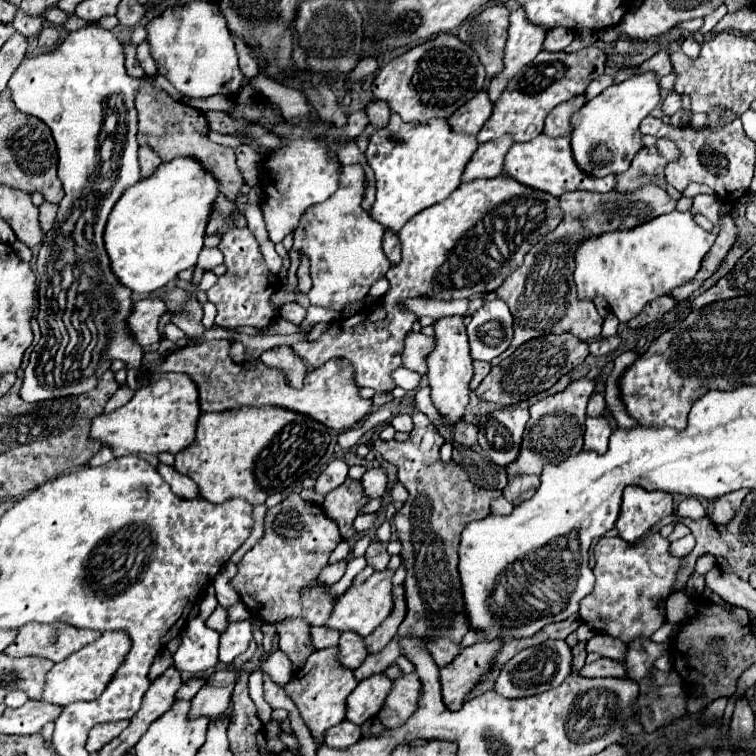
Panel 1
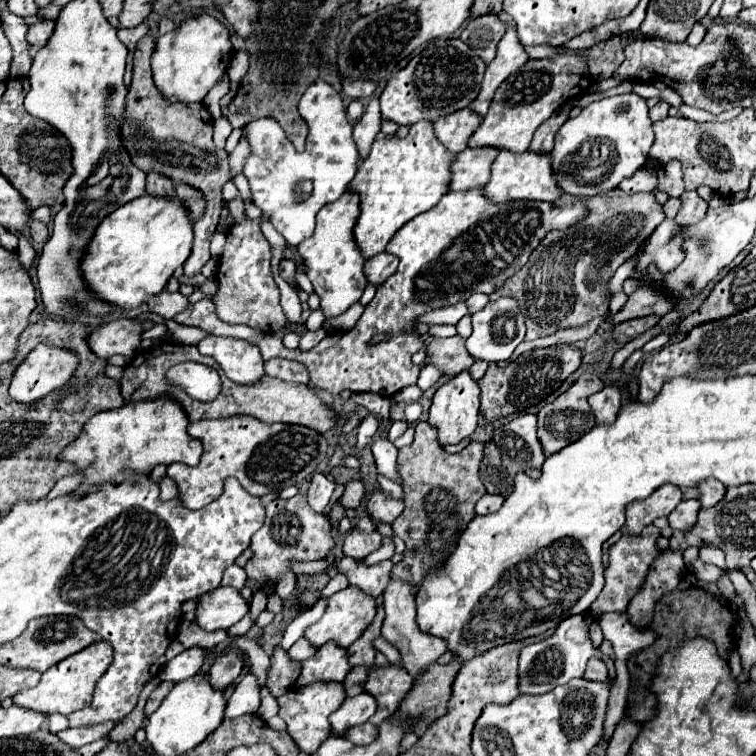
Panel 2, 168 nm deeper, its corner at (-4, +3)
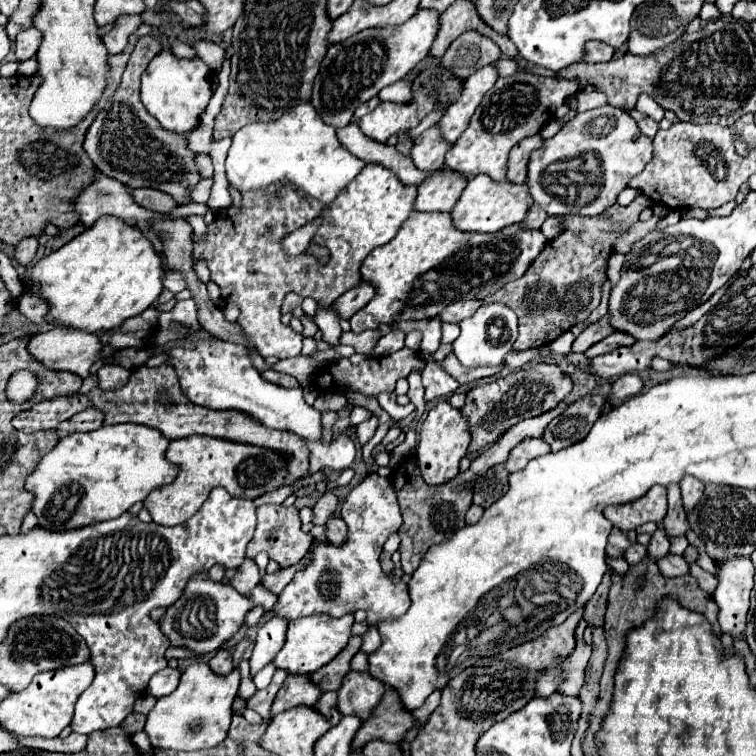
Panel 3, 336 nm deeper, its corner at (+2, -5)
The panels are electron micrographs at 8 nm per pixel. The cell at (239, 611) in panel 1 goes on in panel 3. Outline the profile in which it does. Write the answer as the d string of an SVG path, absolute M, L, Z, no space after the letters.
M198 573L184 587L180 601L166 607L166 613L162 615L158 625L160 631L168 637L172 647L186 647L194 655L202 657L218 651L222 643L232 639L232 635L244 625L244 619L250 609L254 609L256 605L270 609L274 603L276 603L276 595L272 595L260 585L254 587L250 595L240 595L232 585L216 583L208 577L208 573Z

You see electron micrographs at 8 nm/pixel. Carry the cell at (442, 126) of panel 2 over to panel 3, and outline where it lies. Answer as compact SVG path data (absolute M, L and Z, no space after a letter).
M434 125L414 139L414 145L410 149L410 159L414 161L414 165L420 171L432 173L432 171L438 171L444 167L444 155L450 147L452 145L440 137L440 133Z

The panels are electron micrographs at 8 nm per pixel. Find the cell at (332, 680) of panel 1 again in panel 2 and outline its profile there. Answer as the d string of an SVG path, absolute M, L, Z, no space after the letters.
M314 681L304 687L294 687L290 693L280 697L280 717L288 725L288 733L294 739L294 743L308 755L312 755L328 737L330 737L330 721L328 717L344 703L346 689L342 689L342 683L324 683Z

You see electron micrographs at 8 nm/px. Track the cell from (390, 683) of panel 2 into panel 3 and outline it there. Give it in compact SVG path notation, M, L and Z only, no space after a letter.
M350 671L338 689L336 709L342 715L356 715L360 719L368 719L372 709L382 699L384 689L384 683L370 677L368 673Z

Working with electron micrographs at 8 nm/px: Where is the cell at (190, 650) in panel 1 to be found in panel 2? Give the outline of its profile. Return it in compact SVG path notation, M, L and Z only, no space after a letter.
M190 647L162 667L160 679L162 681L174 681L174 683L178 683L182 679L190 679L200 671L202 663L204 663L204 649L202 647Z

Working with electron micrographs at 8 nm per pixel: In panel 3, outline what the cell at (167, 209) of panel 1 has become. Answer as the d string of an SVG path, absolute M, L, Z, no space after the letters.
M108 215L58 251L42 257L32 267L30 281L48 305L46 323L88 333L118 329L126 319L146 311L164 289L162 261L152 243L136 227Z

